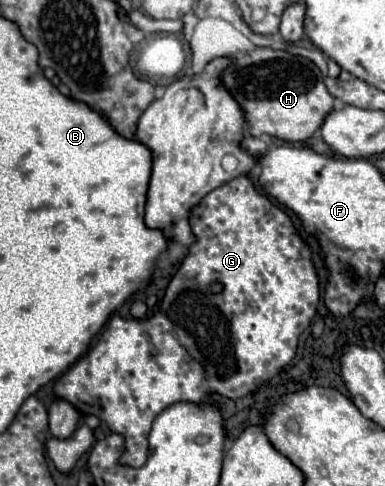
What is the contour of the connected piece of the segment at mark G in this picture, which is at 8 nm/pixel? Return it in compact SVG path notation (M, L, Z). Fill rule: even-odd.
M238 176L234 180L230 180L228 184L212 190L202 202L200 206L196 206L192 210L192 230L196 234L196 242L188 248L188 256L184 258L182 266L178 268L178 272L174 274L174 278L170 280L168 288L166 288L166 294L158 306L158 312L152 314L152 318L146 318L146 320L126 320L118 314L114 314L106 328L102 330L98 342L66 372L58 378L58 382L54 384L54 394L62 400L68 400L80 414L84 410L84 414L92 414L92 416L98 416L100 420L104 420L108 424L108 428L114 432L114 434L120 434L124 438L124 454L120 456L120 464L122 466L144 466L146 462L146 454L148 454L148 434L150 434L150 426L154 422L154 418L166 410L168 406L176 404L176 402L194 402L194 404L200 404L200 392L204 394L212 394L212 392L218 392L220 396L226 396L226 398L238 398L238 396L246 396L250 394L252 390L256 390L258 386L262 386L264 382L268 382L270 378L274 378L278 374L280 368L284 368L296 354L296 346L298 346L298 338L300 334L310 326L314 314L316 314L316 306L318 306L318 300L320 300L320 286L318 286L318 276L316 276L316 270L314 270L314 264L310 260L310 250L308 246L304 244L304 240L300 238L300 234L294 230L290 218L278 208L274 206L264 194L258 194L256 188L252 186L252 182L246 178L246 176ZM214 282L220 282L222 284L222 290L220 292L212 292L210 286Z

